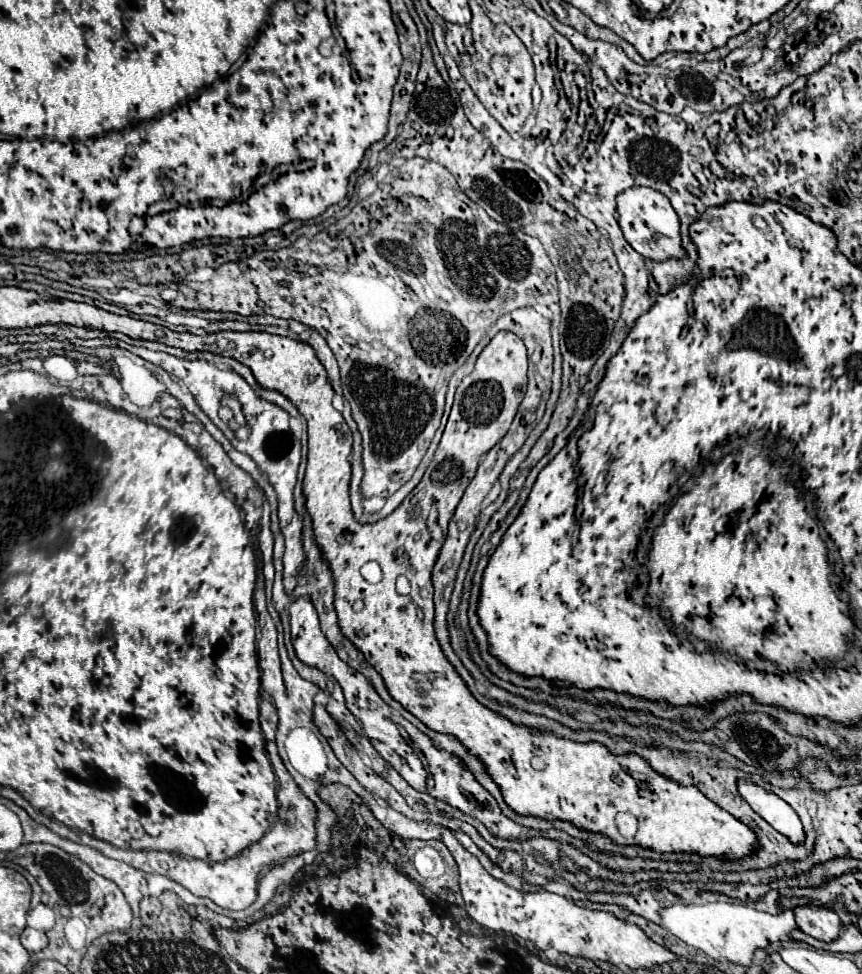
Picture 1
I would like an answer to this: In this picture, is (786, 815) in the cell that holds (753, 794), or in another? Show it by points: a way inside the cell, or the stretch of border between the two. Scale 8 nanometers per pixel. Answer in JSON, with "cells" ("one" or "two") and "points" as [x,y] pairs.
{"cells":"one","points":[[769,805]]}

